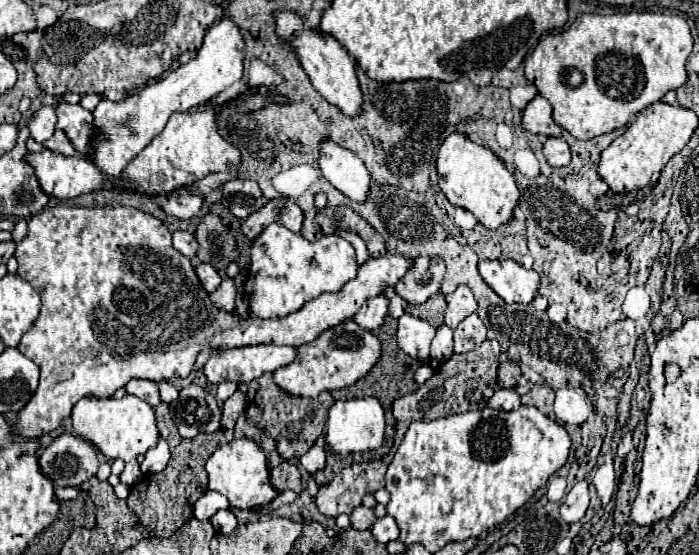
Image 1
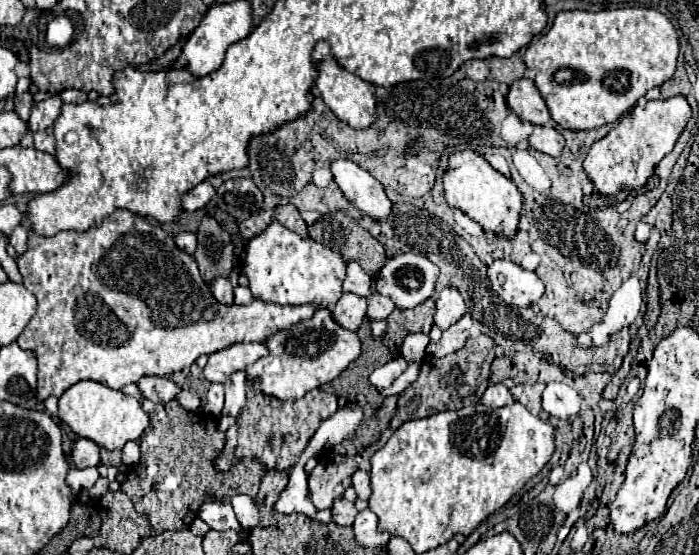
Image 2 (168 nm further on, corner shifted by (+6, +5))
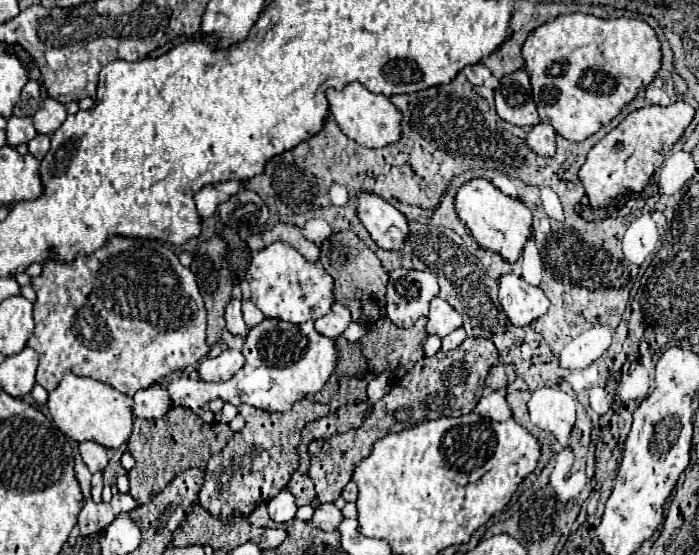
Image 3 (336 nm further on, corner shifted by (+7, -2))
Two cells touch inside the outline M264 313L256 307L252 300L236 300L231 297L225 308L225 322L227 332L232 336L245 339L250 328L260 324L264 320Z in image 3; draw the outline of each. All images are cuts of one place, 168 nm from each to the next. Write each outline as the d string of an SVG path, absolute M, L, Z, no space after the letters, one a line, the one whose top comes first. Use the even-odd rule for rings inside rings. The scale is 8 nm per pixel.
M231 297L228 305L226 305L224 318L226 322L225 330L228 330L227 332L230 332L232 336L239 336L242 337L242 339L245 339L249 329L247 329L243 320L241 301L239 299L236 300Z
M251 299L241 300L241 310L247 329L254 328L254 326L260 324L260 322L264 320L264 313L256 307L256 304L254 304Z

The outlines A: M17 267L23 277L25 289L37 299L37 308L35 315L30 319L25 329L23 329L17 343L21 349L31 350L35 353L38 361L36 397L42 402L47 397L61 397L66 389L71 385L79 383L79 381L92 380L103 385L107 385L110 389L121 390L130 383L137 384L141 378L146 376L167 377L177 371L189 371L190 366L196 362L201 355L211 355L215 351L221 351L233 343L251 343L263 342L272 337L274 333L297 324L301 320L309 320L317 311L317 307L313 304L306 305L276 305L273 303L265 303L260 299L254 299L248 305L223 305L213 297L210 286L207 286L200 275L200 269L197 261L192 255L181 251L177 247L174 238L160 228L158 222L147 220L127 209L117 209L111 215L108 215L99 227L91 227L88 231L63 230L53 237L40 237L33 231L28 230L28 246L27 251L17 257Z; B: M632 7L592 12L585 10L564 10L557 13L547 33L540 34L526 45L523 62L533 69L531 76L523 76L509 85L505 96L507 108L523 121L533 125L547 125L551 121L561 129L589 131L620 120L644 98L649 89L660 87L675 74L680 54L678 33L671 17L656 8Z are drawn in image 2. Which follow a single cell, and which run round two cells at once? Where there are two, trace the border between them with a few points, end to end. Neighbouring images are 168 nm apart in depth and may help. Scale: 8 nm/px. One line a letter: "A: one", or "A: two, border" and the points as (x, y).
A: one
B: two, border (531, 76), (540, 97), (548, 109), (551, 120)

